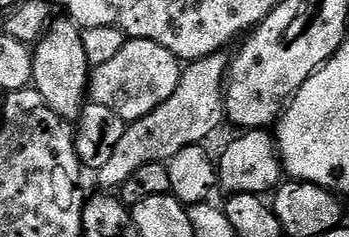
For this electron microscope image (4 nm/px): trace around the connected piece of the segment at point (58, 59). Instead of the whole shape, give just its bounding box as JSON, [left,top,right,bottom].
[32,18,91,122]

